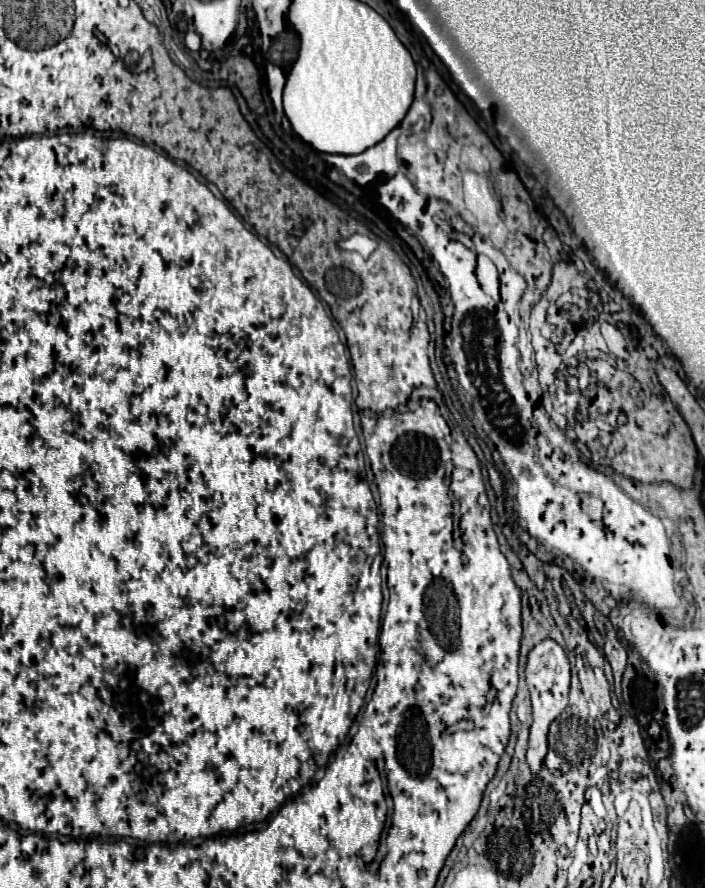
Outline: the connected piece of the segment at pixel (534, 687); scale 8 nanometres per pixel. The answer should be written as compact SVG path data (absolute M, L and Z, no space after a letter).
M544 639L544 641L540 641L528 653L528 661L526 661L526 685L528 685L528 691L530 691L532 713L534 713L534 723L530 727L530 739L528 739L526 759L528 759L528 767L530 767L532 775L538 775L540 767L544 763L546 751L548 751L548 727L566 709L566 705L568 705L570 663L568 663L568 657L566 657L564 649L556 641Z

